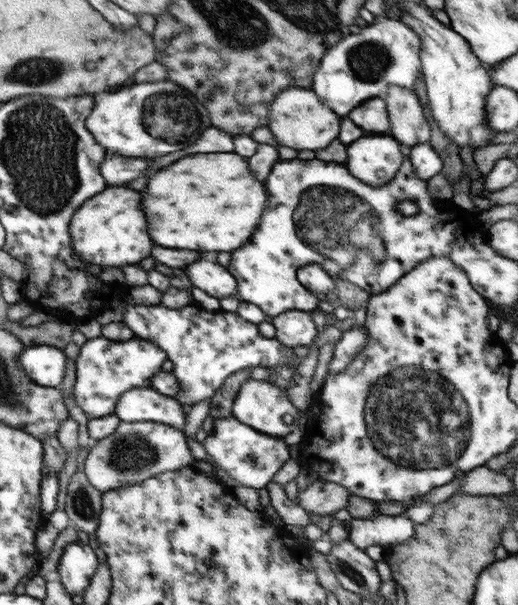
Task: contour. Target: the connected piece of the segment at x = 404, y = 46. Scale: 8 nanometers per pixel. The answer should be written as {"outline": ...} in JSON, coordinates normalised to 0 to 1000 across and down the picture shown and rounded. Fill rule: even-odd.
{"outline":[[[741,26],[722,28],[716,40],[708,40],[695,48],[687,60],[680,56],[664,64],[656,64],[645,79],[629,83],[624,99],[606,117],[606,152],[622,159],[622,172],[637,172],[653,192],[664,192],[695,174],[695,169],[736,160],[743,145],[751,139],[799,147],[799,134],[813,116],[811,83],[813,66],[799,56],[788,40],[774,33],[747,31]]]}

